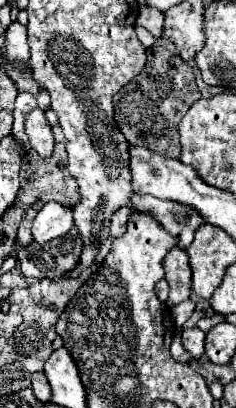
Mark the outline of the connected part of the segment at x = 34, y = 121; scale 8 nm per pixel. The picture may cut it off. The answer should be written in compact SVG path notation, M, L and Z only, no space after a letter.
M34 109L26 117L26 135L30 137L30 147L38 151L40 157L52 157L54 153L54 135L48 119L42 109Z

